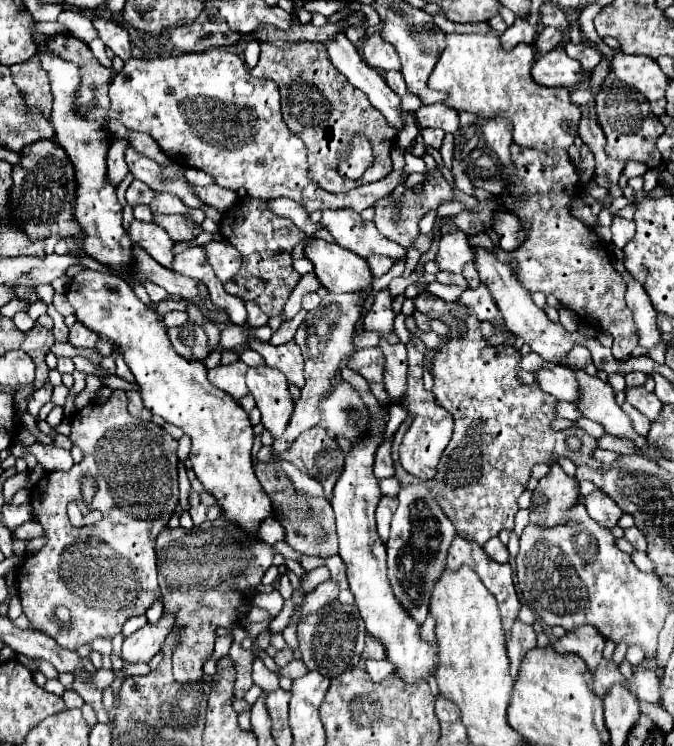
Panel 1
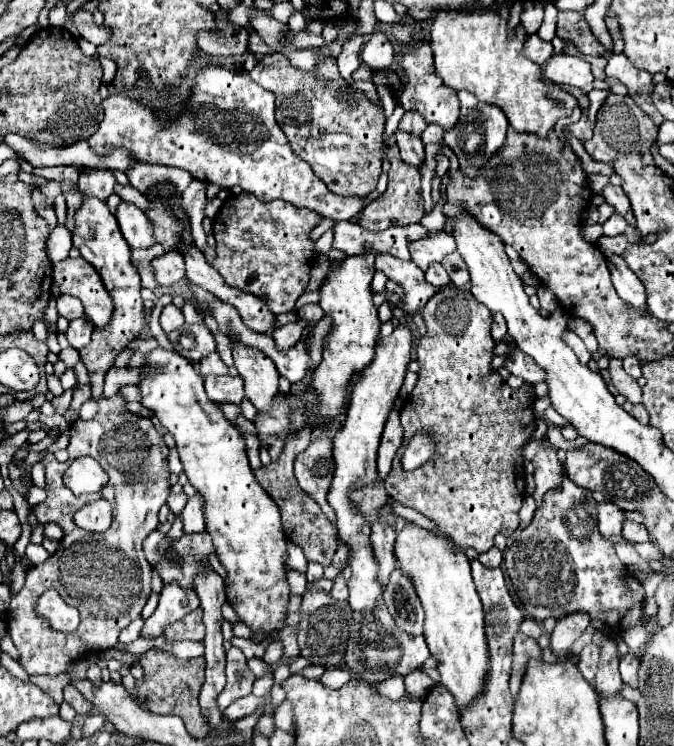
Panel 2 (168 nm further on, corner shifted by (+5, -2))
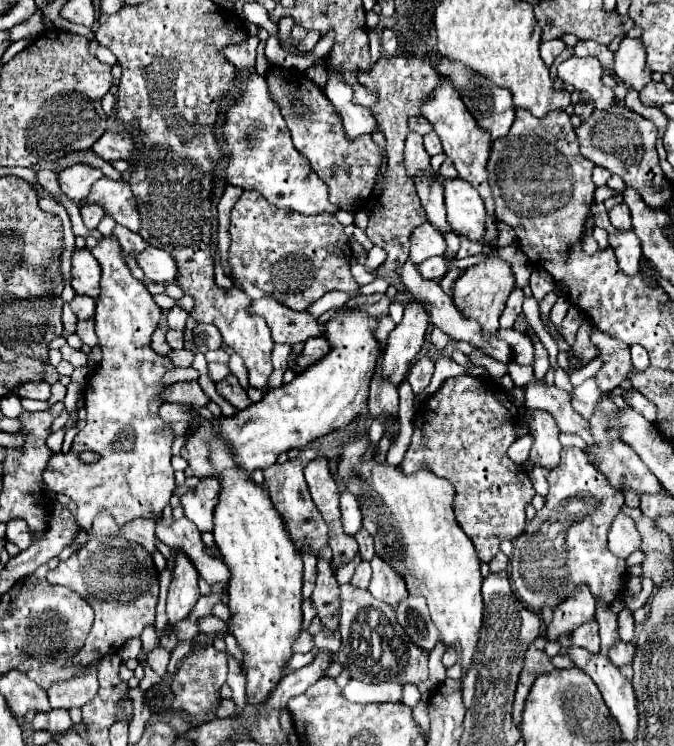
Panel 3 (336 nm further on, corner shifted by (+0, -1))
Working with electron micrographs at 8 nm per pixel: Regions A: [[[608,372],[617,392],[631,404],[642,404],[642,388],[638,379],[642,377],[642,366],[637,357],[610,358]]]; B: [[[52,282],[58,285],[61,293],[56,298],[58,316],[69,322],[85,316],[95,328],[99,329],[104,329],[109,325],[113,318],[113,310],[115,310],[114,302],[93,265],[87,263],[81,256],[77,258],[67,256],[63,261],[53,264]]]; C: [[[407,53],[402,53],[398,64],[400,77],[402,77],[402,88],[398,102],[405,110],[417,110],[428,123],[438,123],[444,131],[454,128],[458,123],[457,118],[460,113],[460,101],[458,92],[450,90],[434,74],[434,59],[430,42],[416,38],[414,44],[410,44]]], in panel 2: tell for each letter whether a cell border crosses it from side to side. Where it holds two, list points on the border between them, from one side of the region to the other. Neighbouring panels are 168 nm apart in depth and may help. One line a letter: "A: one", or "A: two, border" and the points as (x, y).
A: two, border (622, 360), (622, 368), (636, 380)
B: two, border (61, 294), (75, 297), (80, 302), (84, 315)
C: one

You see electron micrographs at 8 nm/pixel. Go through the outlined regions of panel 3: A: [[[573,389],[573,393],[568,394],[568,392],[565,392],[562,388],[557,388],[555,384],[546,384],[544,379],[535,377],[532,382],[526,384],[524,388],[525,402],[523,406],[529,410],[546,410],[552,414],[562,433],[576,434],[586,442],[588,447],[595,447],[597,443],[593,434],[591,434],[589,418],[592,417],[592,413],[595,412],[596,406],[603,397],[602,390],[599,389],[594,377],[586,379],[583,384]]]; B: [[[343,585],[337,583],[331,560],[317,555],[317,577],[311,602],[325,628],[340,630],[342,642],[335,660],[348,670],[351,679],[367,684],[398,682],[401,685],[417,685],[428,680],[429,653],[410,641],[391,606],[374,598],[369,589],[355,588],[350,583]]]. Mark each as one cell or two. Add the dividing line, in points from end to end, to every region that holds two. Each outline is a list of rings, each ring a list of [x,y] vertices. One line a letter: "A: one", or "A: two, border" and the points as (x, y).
A: two, border (571, 394), (572, 406), (588, 419)
B: two, border (339, 585), (340, 607), (339, 628)

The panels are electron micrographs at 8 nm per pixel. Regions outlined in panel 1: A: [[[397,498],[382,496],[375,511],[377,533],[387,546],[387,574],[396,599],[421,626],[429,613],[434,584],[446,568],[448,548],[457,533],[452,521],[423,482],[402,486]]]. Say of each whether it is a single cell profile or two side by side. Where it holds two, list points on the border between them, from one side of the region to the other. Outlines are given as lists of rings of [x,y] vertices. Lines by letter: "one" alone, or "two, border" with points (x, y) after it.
A: two, border (397, 498), (397, 507), (390, 521), (387, 545)

